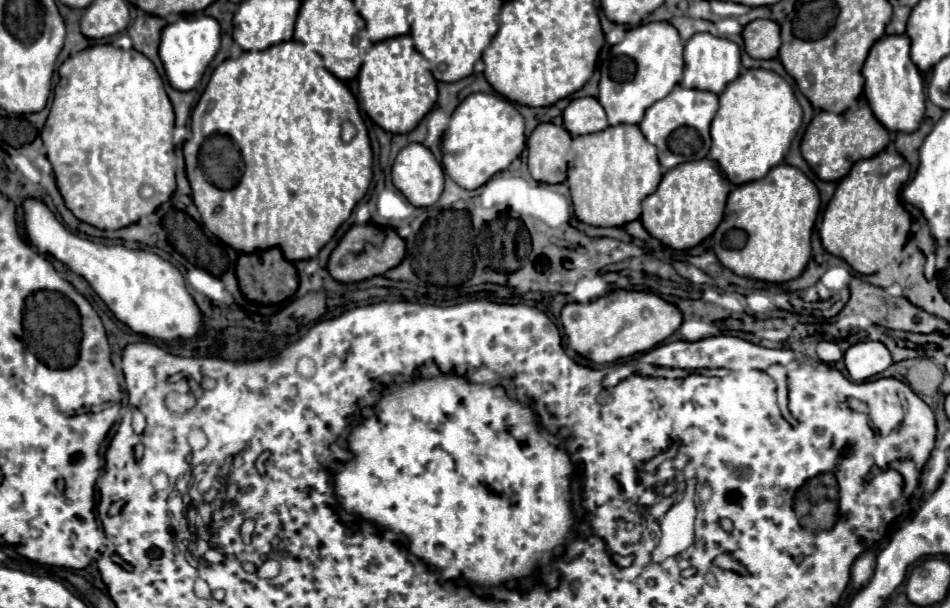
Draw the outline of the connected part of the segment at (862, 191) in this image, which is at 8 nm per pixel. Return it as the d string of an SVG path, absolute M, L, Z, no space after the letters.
M880 152L874 158L856 162L848 176L838 182L832 200L824 210L820 224L822 246L830 254L846 260L860 274L882 270L892 256L900 254L908 240L910 214L900 200L900 190L908 180L908 174L910 166L900 154Z

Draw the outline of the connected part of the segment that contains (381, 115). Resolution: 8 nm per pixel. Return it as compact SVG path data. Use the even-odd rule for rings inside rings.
M408 34L382 40L368 50L362 70L358 74L358 88L362 110L380 128L392 134L412 132L434 108L438 98L437 81L424 68L424 60L420 52L416 52Z

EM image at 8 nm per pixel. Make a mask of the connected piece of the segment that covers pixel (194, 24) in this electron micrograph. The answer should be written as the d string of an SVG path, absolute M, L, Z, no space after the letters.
M186 14L180 16L176 22L170 22L162 30L162 42L160 42L160 58L166 70L166 78L172 88L188 92L196 86L196 82L202 78L204 70L212 62L220 48L220 24L206 16L206 14Z

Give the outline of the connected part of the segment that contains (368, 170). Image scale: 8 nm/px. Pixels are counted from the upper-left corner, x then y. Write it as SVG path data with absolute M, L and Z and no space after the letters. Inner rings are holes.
M296 40L280 42L260 52L242 52L240 58L228 58L212 72L212 78L192 112L192 138L184 144L186 174L192 186L192 198L210 235L244 254L278 246L282 248L286 260L292 262L318 256L340 224L350 218L352 208L364 198L372 180L373 153L368 130L358 110L358 102L347 85L348 81L332 76L324 60L316 52L306 54L304 44ZM346 120L350 120L358 130L356 138L348 144L342 142L340 136Z

